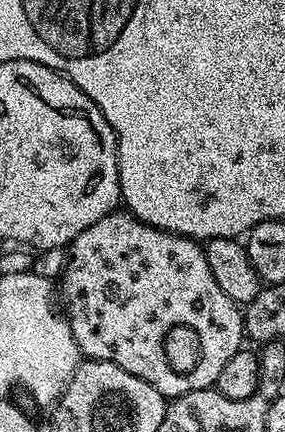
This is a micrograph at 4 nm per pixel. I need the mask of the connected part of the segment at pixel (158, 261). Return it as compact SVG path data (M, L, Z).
M115 211L104 215L88 231L80 231L76 239L68 246L70 262L62 273L62 289L60 285L60 297L66 300L64 316L70 323L70 330L78 344L78 352L83 358L91 361L107 361L116 363L116 367L124 367L128 375L136 375L136 379L144 379L144 383L152 383L156 391L160 391L163 397L173 399L184 395L188 391L200 391L217 386L218 376L224 368L224 363L232 359L238 350L244 345L244 313L236 302L224 295L224 290L216 283L211 269L208 267L205 248L192 237L181 237L178 233L169 233L163 229L157 229L144 222L136 220L128 211Z

